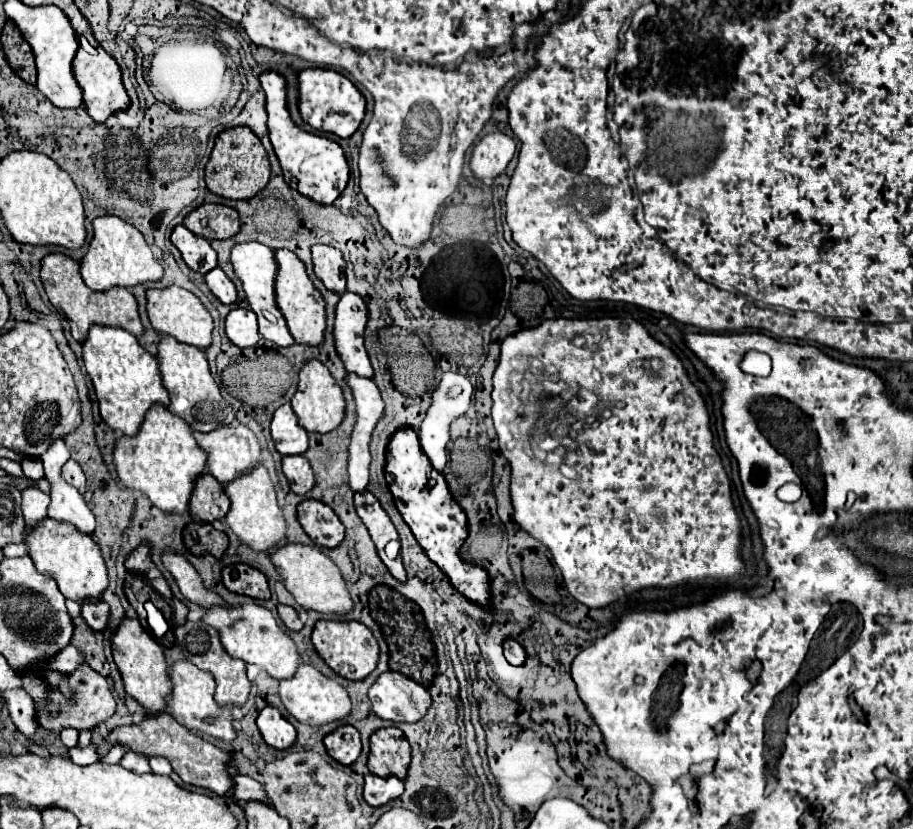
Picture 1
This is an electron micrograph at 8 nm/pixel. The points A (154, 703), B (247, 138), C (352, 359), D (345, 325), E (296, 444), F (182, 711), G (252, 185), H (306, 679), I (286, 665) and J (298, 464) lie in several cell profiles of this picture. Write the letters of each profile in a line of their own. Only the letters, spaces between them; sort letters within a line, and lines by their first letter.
A
B G
C D
E
F
H
I
J

